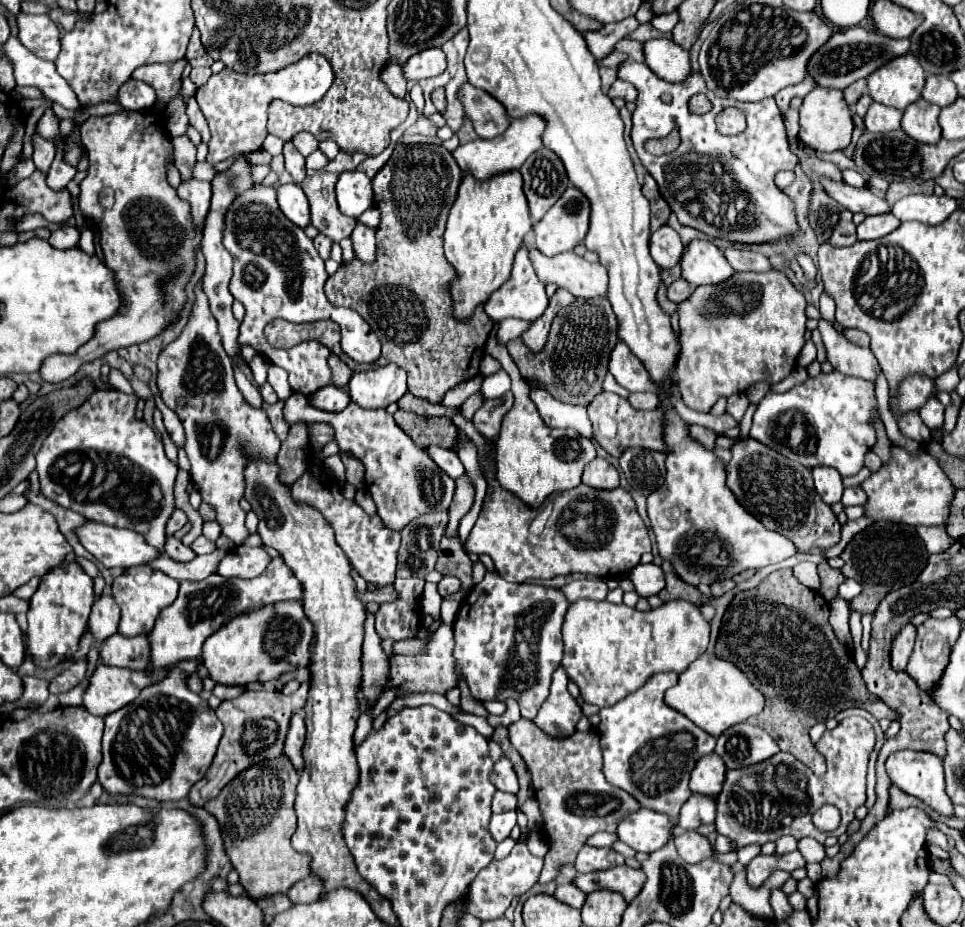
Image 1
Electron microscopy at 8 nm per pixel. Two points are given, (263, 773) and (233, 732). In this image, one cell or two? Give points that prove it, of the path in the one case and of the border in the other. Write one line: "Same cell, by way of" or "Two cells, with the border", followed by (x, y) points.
Two cells, with the border (215, 799), (229, 783), (232, 783), (232, 780), (236, 779), (236, 776), (244, 773), (254, 764), (279, 759), (281, 753), (283, 753)

